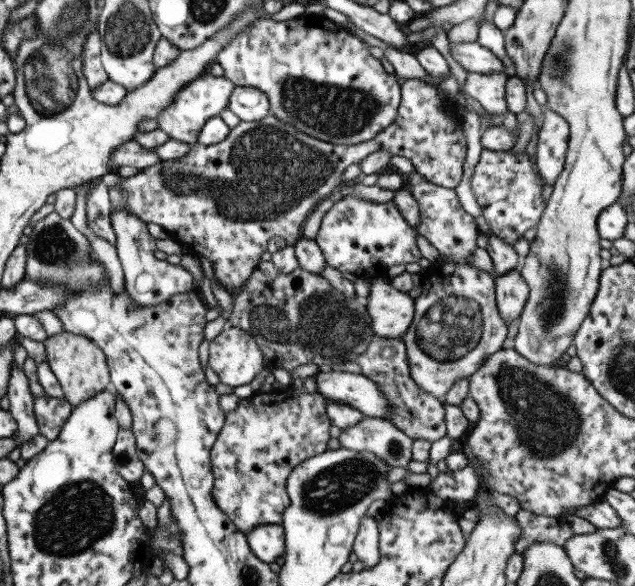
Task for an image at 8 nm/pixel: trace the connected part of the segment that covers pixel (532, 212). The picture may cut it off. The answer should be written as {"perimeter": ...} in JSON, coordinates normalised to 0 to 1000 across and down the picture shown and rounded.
{"perimeter":[[[761,254],[754,276],[748,282],[742,302],[742,323],[757,363],[776,399],[809,418],[825,404],[827,394],[843,387],[852,374],[860,345],[855,345],[857,309],[839,273],[827,258],[773,258]]]}

